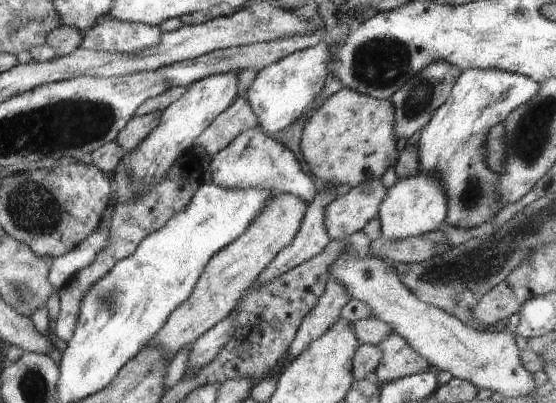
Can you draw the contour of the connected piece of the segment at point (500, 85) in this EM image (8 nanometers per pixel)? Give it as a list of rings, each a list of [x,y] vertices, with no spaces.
[[[467,68],[456,79],[448,100],[434,111],[420,132],[419,170],[431,175],[443,187],[448,207],[445,222],[450,226],[476,228],[494,220],[502,210],[499,174],[485,163],[486,138],[493,126],[503,123],[513,110],[532,100],[539,93],[540,85],[524,75]]]

